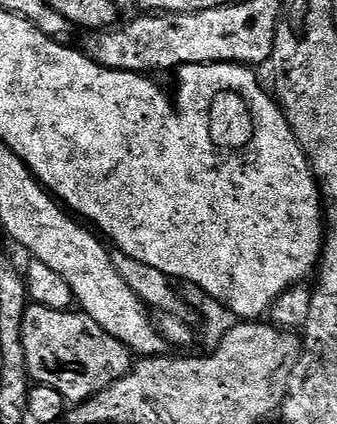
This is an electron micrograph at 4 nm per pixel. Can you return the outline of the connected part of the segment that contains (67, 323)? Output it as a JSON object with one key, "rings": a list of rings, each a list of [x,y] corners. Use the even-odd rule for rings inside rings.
{"rings":[[[30,305],[25,310],[21,336],[29,366],[30,380],[34,384],[42,383],[57,390],[69,405],[82,403],[84,399],[90,399],[95,393],[107,389],[107,385],[119,381],[119,377],[127,374],[135,362],[133,352],[127,345],[123,345],[123,341],[111,337],[111,333],[107,333],[107,329],[103,329],[103,325],[99,325],[89,315],[77,309],[60,311],[59,309]]]}

